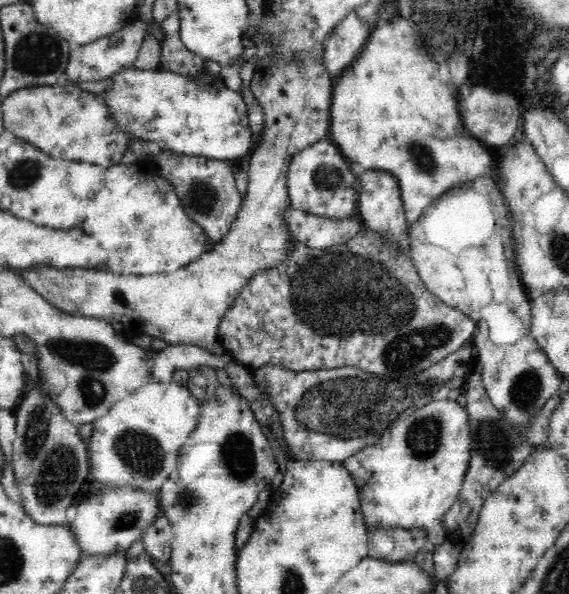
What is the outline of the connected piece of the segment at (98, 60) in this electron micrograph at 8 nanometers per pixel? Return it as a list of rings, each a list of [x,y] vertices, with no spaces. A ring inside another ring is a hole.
[[[137,19],[131,25],[115,31],[113,35],[107,35],[107,37],[97,39],[97,41],[85,46],[71,48],[65,78],[76,84],[85,83],[85,81],[99,81],[133,68],[145,35],[147,35],[147,24]]]

